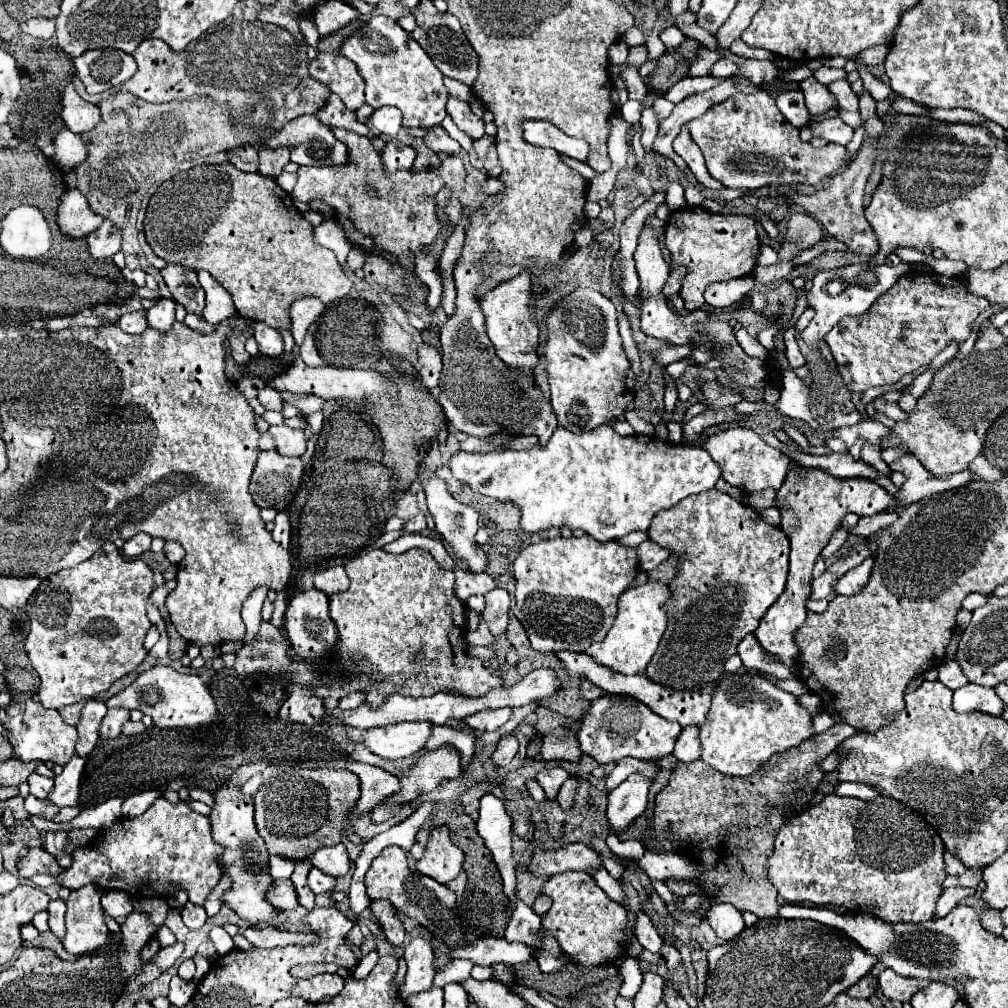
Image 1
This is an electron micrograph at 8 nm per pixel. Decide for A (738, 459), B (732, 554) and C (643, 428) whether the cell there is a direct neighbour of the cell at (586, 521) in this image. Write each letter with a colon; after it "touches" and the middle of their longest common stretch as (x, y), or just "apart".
A: touches (712, 459)
B: touches (676, 504)
C: touches (645, 434)

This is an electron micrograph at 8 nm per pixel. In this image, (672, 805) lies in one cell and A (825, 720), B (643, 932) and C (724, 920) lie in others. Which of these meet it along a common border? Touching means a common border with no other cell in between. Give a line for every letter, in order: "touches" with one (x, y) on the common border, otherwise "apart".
A: touches (825, 730)
B: apart
C: touches (723, 902)

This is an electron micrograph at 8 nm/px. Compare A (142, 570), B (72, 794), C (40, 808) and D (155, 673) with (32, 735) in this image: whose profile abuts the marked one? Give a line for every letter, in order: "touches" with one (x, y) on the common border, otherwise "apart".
A: touches (49, 707)
B: touches (69, 758)
C: apart
D: apart

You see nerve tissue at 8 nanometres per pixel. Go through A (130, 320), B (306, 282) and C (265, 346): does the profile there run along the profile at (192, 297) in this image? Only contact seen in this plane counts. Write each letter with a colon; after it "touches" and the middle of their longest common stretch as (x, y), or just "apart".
A: apart
B: touches (183, 265)
C: apart

